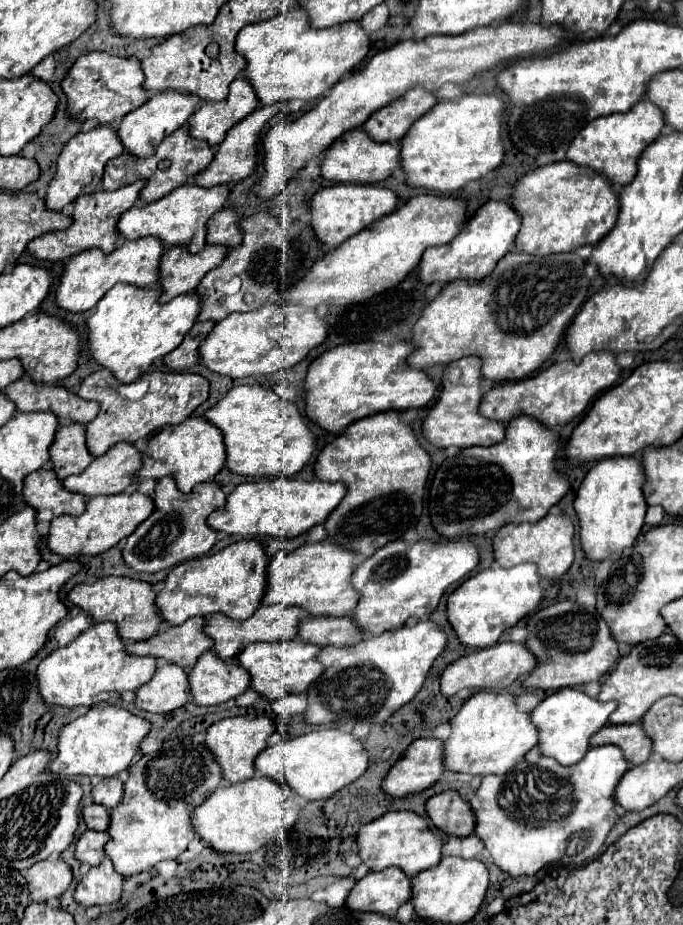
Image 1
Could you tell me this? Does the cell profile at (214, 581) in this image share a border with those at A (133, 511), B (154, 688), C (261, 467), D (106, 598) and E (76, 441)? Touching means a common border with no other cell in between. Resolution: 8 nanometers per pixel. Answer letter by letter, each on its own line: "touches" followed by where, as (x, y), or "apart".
A: apart
B: apart
C: apart
D: touches (159, 609)
E: apart

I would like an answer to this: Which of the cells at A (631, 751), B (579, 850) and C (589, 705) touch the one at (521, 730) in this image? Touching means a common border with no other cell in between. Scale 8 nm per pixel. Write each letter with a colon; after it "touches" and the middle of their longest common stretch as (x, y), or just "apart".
A: apart
B: touches (505, 771)
C: touches (535, 726)

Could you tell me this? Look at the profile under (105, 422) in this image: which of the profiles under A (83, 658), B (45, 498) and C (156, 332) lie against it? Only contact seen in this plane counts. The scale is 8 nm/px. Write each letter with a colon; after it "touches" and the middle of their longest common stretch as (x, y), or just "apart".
A: apart
B: apart
C: touches (112, 374)

